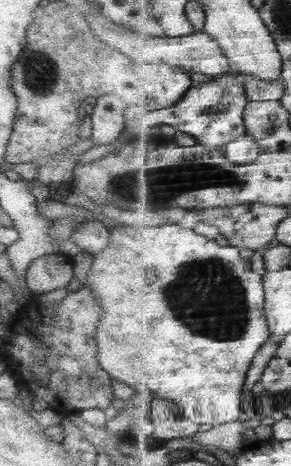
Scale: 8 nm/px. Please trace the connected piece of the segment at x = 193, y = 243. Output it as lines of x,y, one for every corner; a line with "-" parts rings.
165,224
154,227
132,227
114,225
109,232
107,246
96,253
85,277
85,285
92,290
98,300
102,313
96,325
94,336
97,349
97,362
102,370
108,373
113,383
122,392
150,391
156,399
173,400
181,408
186,419
198,424
211,424
217,427
237,421
242,416
242,390
250,367
257,358
258,351
270,339
268,318
266,318
266,294
264,276
248,270
248,262
240,256
238,247
218,246
215,240
196,234
194,230
184,228
179,224

